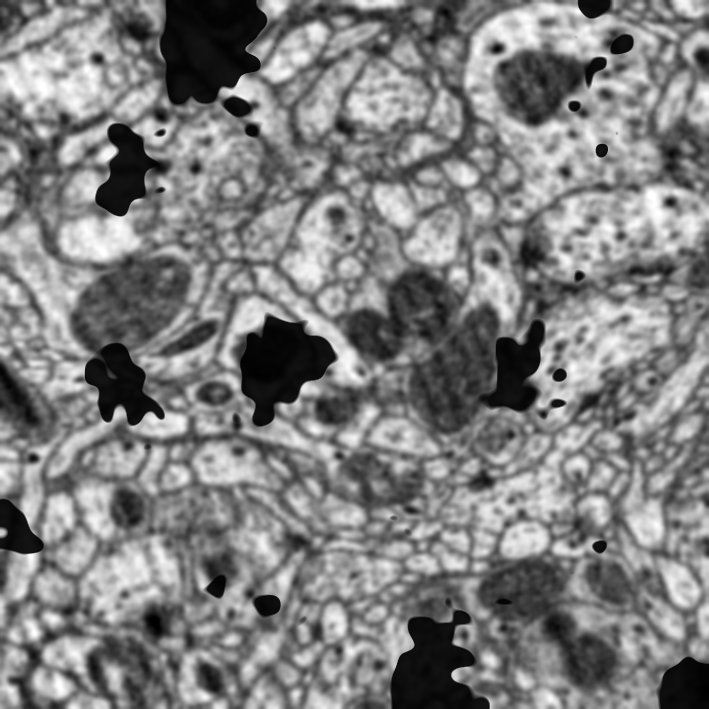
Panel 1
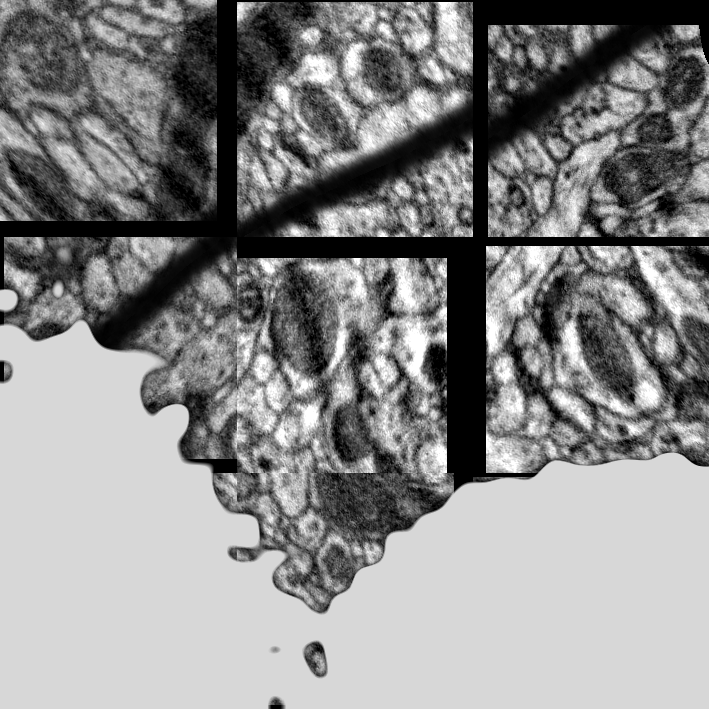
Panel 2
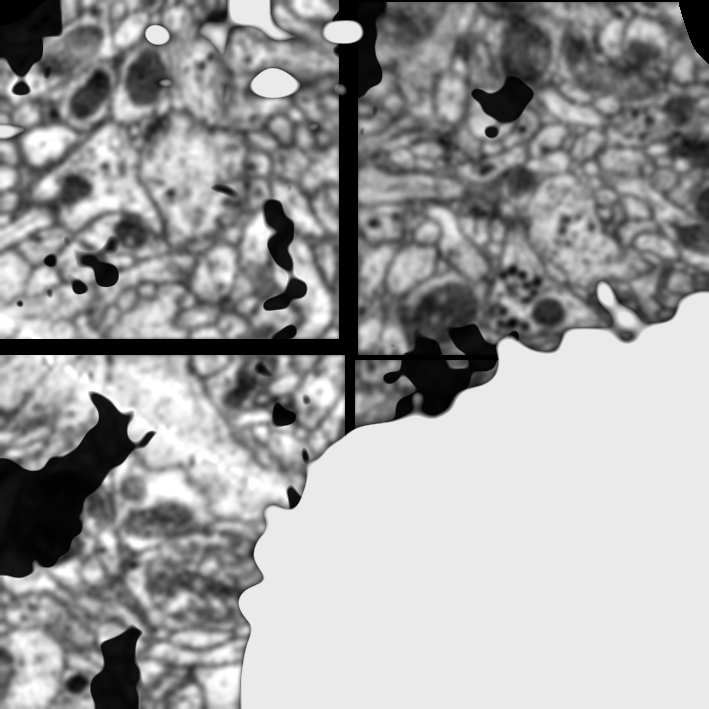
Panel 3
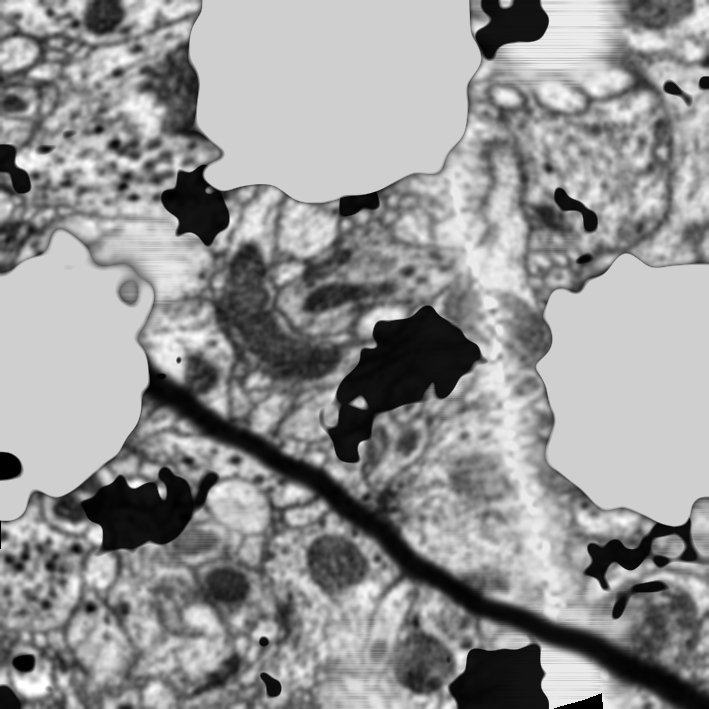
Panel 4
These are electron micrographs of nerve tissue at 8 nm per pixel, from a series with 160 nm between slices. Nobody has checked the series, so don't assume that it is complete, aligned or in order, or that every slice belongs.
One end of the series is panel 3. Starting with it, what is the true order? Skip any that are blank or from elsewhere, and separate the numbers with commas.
3, 1, 2, 4

